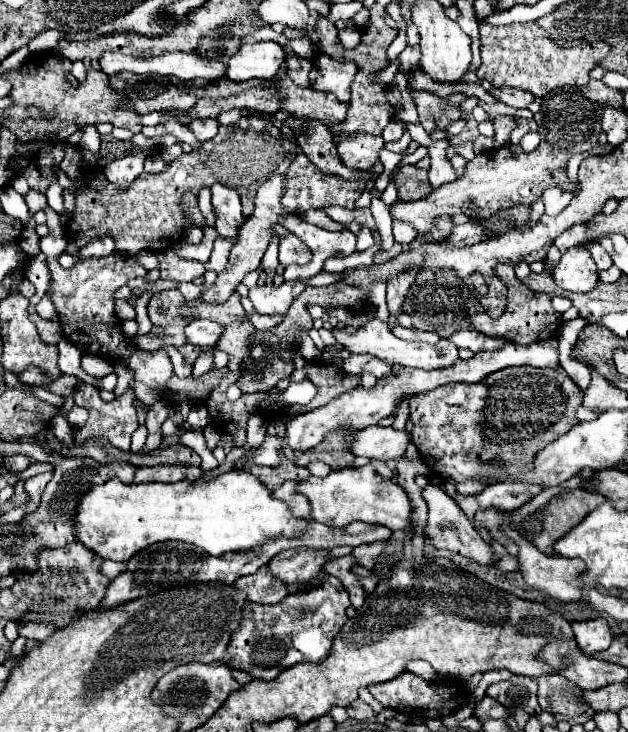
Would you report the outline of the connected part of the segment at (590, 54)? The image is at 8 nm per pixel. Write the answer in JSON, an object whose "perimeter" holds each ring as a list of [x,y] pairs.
{"perimeter":[[[480,23],[480,51],[482,65],[478,67],[478,79],[488,79],[492,87],[514,87],[530,91],[534,97],[546,97],[556,87],[576,85],[582,87],[590,81],[588,73],[594,69],[610,51],[604,41],[587,42],[582,40],[580,47],[560,49],[550,41],[538,25],[532,23],[512,23],[506,27],[492,27]]]}

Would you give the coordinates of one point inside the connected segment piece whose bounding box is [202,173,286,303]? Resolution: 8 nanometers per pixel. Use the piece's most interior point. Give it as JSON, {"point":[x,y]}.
{"point":[255,234]}

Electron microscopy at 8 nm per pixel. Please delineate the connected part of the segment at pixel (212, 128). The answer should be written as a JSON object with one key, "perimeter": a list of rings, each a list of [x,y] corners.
{"perimeter":[[[198,119],[198,121],[192,121],[190,125],[188,125],[188,129],[194,133],[194,137],[198,139],[198,141],[208,141],[208,139],[212,139],[216,133],[218,133],[218,121],[216,119]]]}

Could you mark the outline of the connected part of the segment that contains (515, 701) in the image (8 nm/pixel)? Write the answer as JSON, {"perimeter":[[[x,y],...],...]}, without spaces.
{"perimeter":[[[512,675],[508,681],[500,681],[488,687],[488,697],[496,699],[508,709],[524,709],[530,715],[540,715],[542,709],[536,701],[536,679]]]}

